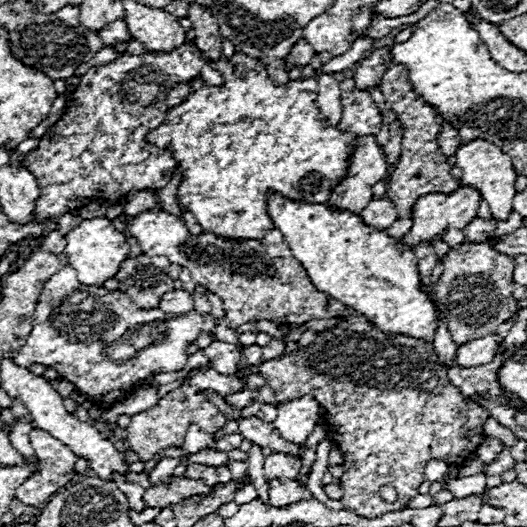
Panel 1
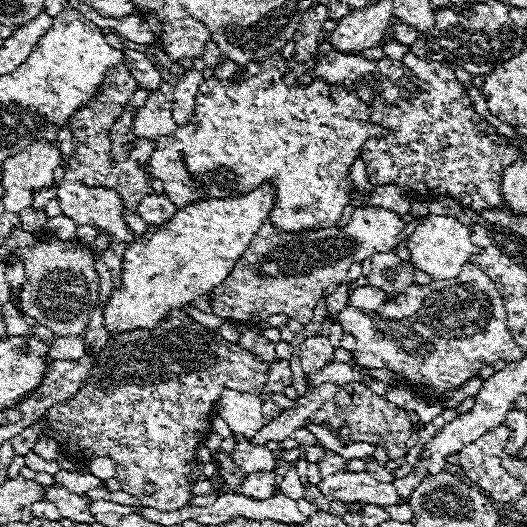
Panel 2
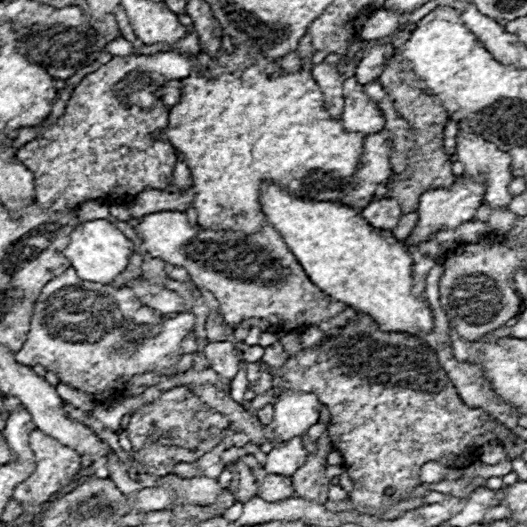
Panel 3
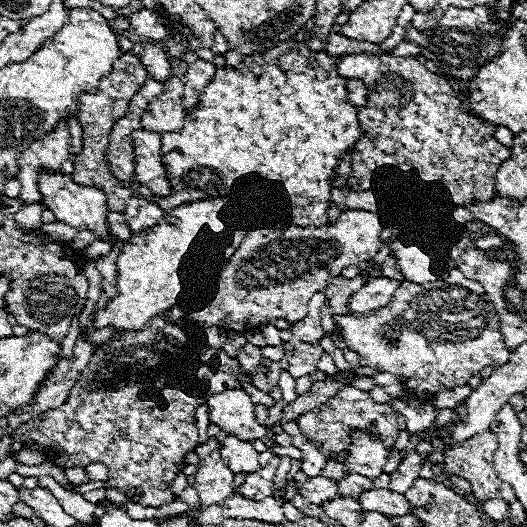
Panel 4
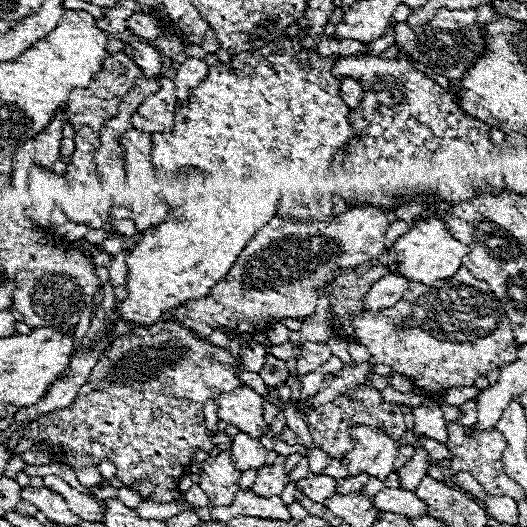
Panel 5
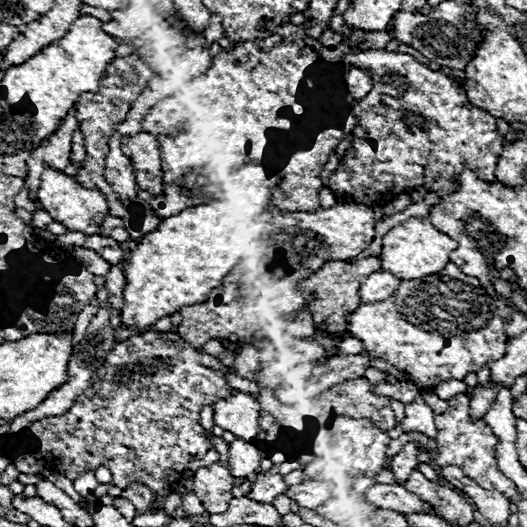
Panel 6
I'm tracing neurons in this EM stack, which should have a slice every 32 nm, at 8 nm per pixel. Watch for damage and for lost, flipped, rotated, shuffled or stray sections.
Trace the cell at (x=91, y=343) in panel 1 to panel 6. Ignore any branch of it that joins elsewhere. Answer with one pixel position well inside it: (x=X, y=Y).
(x=439, y=328)

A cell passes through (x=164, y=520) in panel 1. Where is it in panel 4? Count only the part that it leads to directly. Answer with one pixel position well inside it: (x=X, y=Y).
(x=375, y=524)

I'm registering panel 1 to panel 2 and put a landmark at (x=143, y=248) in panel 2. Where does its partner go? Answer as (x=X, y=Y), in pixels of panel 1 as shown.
(x=394, y=252)

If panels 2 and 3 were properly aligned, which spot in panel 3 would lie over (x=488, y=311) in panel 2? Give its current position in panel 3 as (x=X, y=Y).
(x=49, y=315)

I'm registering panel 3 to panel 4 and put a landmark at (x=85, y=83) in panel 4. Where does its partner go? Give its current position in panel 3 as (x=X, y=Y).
(x=441, y=83)

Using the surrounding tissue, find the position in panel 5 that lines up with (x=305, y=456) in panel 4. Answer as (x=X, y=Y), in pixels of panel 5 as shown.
(x=313, y=455)

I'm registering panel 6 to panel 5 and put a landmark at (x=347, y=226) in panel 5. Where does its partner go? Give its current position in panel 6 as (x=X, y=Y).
(x=336, y=220)

